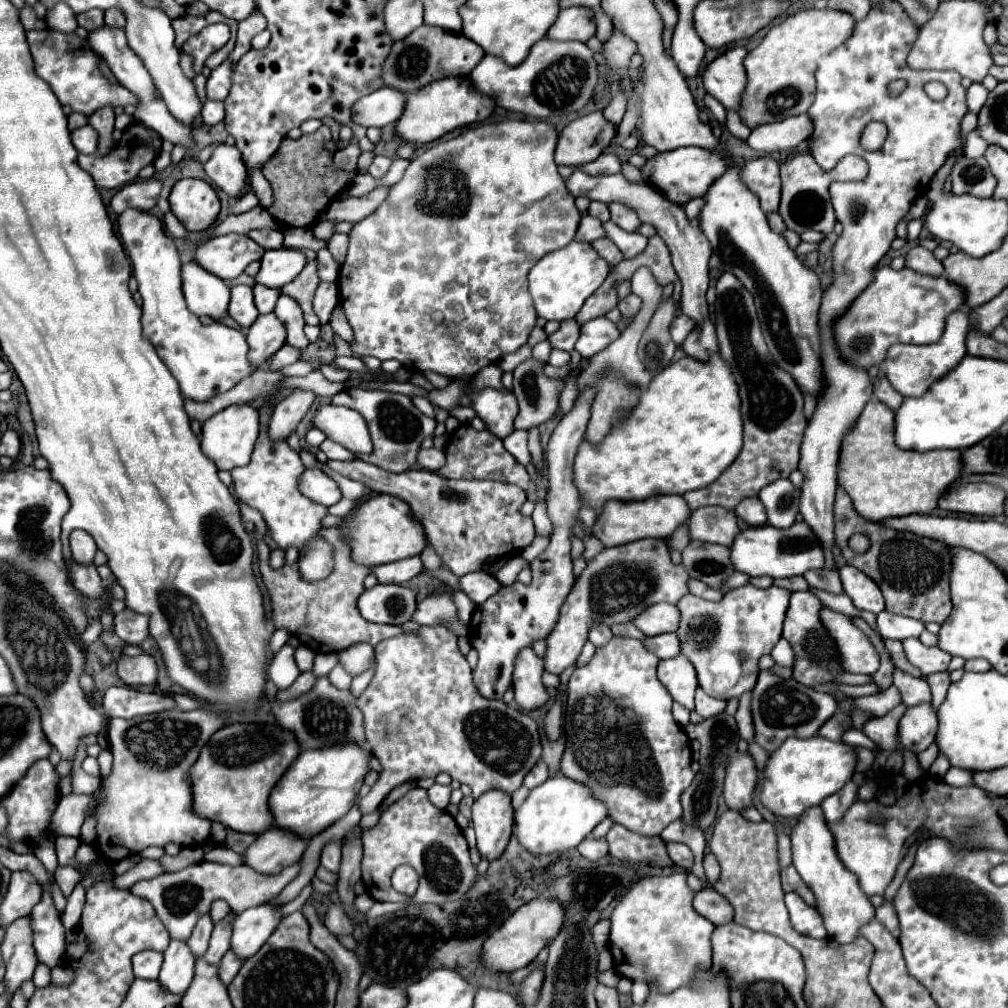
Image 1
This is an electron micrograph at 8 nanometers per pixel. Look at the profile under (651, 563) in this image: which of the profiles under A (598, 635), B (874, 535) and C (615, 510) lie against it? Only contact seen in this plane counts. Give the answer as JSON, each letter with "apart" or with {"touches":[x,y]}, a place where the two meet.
{"A":{"touches":[597,624]},"B":"apart","C":{"touches":[637,540]}}

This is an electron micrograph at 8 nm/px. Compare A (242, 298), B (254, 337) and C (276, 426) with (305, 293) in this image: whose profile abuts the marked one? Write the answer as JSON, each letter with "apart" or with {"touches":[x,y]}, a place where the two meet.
{"A":"apart","B":"apart","C":"apart"}

